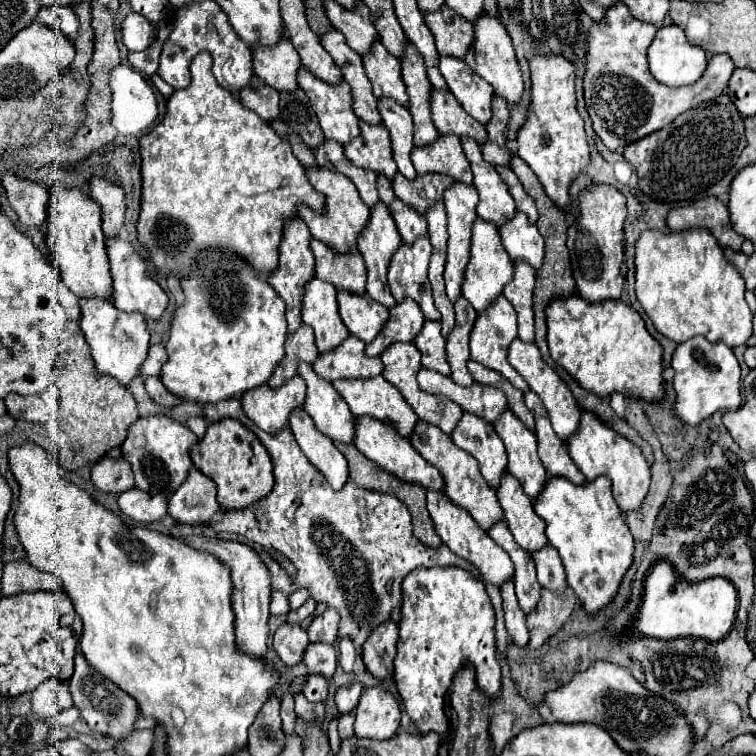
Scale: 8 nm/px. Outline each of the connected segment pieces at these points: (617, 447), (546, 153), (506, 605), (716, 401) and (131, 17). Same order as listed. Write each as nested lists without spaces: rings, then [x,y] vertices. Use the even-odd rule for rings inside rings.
[[[581,411],[579,427],[567,439],[567,447],[569,447],[571,459],[577,463],[577,467],[589,481],[593,481],[601,475],[605,475],[613,481],[613,497],[619,503],[619,507],[623,509],[623,513],[637,509],[643,503],[643,499],[649,491],[649,479],[651,479],[649,461],[645,459],[645,455],[641,453],[641,449],[635,443],[629,443],[627,437],[613,431],[607,423],[603,423],[591,411]]]
[[[547,53],[529,59],[531,73],[531,103],[527,119],[517,131],[517,155],[527,161],[545,193],[561,209],[569,207],[569,185],[585,171],[589,163],[589,143],[583,129],[583,119],[575,107],[575,73],[573,63],[563,55]]]
[[[509,579],[501,585],[501,595],[503,595],[503,611],[505,611],[507,633],[519,647],[527,647],[527,643],[529,643],[529,631],[527,631],[527,625],[525,625],[527,615],[523,613],[523,609],[517,603],[513,579]]]
[[[693,337],[675,349],[671,367],[675,371],[673,413],[683,423],[695,427],[715,411],[733,411],[741,407],[741,369],[733,351],[725,343],[709,343],[705,337]]]
[[[133,11],[123,19],[121,33],[123,33],[125,47],[131,49],[131,51],[143,51],[153,41],[151,23],[145,17],[141,17],[139,13],[133,13]]]

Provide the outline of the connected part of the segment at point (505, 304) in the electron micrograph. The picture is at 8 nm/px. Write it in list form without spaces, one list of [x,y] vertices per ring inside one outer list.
[[[499,295],[497,299],[493,299],[493,301],[489,303],[489,307],[487,307],[485,311],[477,313],[475,325],[473,325],[473,329],[471,329],[471,343],[469,343],[469,347],[471,347],[471,359],[483,363],[485,367],[489,367],[489,369],[493,369],[493,371],[497,371],[497,373],[501,373],[505,379],[509,379],[509,381],[511,381],[515,387],[519,387],[521,391],[527,391],[529,387],[527,387],[525,379],[523,379],[523,377],[509,365],[509,361],[507,361],[507,347],[509,347],[509,343],[511,343],[515,337],[517,337],[517,315],[515,315],[515,309],[513,309],[513,305],[505,299],[505,295]]]

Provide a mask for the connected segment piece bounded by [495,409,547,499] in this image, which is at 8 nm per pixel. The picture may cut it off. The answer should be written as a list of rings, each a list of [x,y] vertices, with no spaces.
[[[505,409],[499,415],[495,431],[507,449],[507,471],[519,479],[523,491],[531,499],[537,499],[547,481],[547,471],[537,455],[537,437],[513,415],[511,409]]]

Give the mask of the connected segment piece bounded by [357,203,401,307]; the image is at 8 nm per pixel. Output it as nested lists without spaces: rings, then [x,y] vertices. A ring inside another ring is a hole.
[[[377,203],[371,207],[371,215],[369,215],[369,221],[365,225],[365,229],[359,233],[357,237],[357,249],[361,251],[363,259],[365,259],[365,265],[367,265],[367,293],[383,303],[385,307],[393,307],[395,299],[387,287],[387,279],[385,279],[385,271],[387,271],[387,265],[389,265],[389,259],[393,257],[393,251],[397,251],[397,247],[401,245],[401,235],[397,235],[397,225],[393,223],[393,217],[391,217],[391,211],[389,207],[385,207],[385,203]]]

